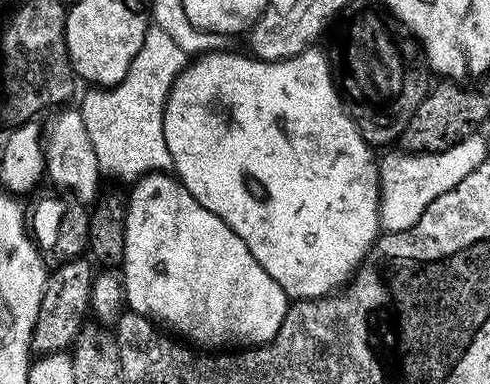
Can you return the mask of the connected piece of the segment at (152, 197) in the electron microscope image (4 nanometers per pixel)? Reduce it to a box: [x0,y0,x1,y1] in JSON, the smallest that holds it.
[121,172,289,351]

